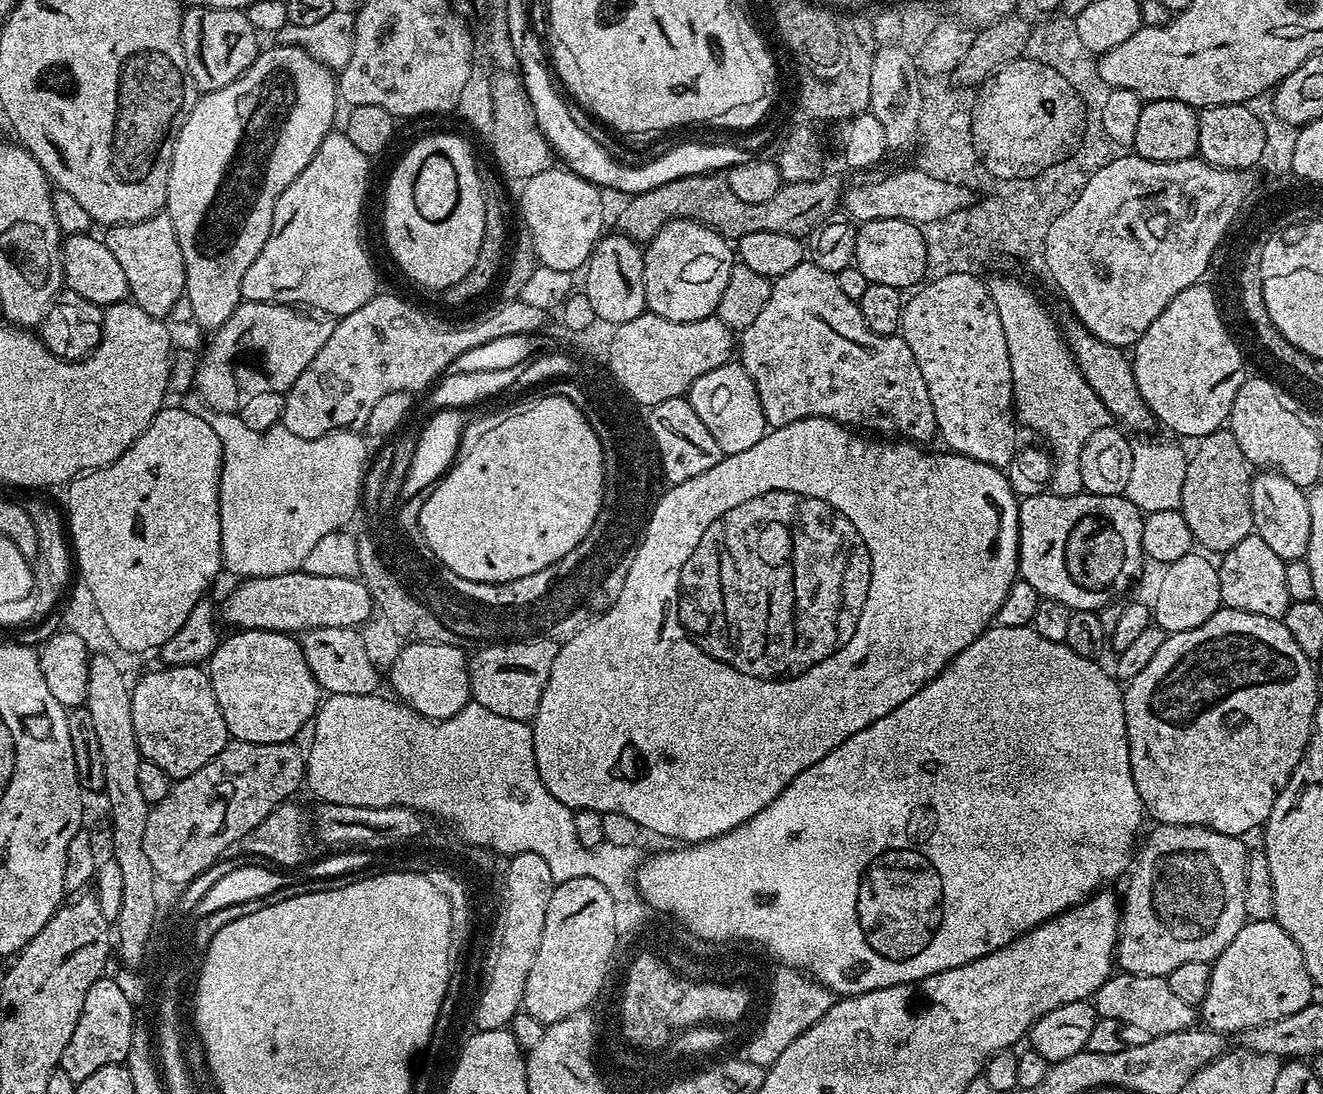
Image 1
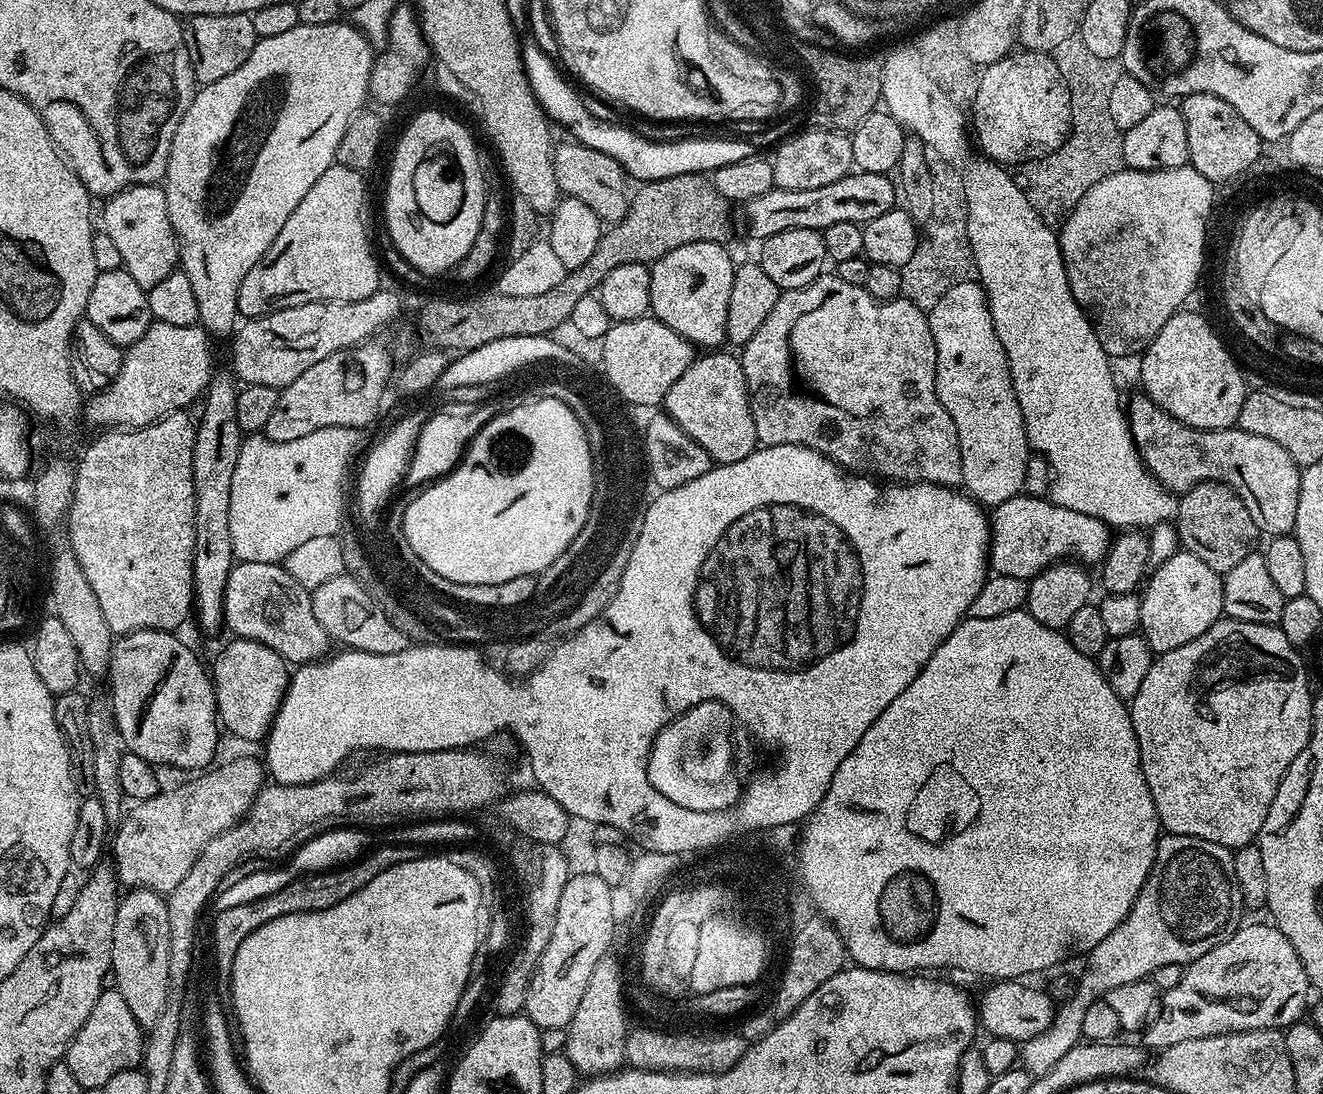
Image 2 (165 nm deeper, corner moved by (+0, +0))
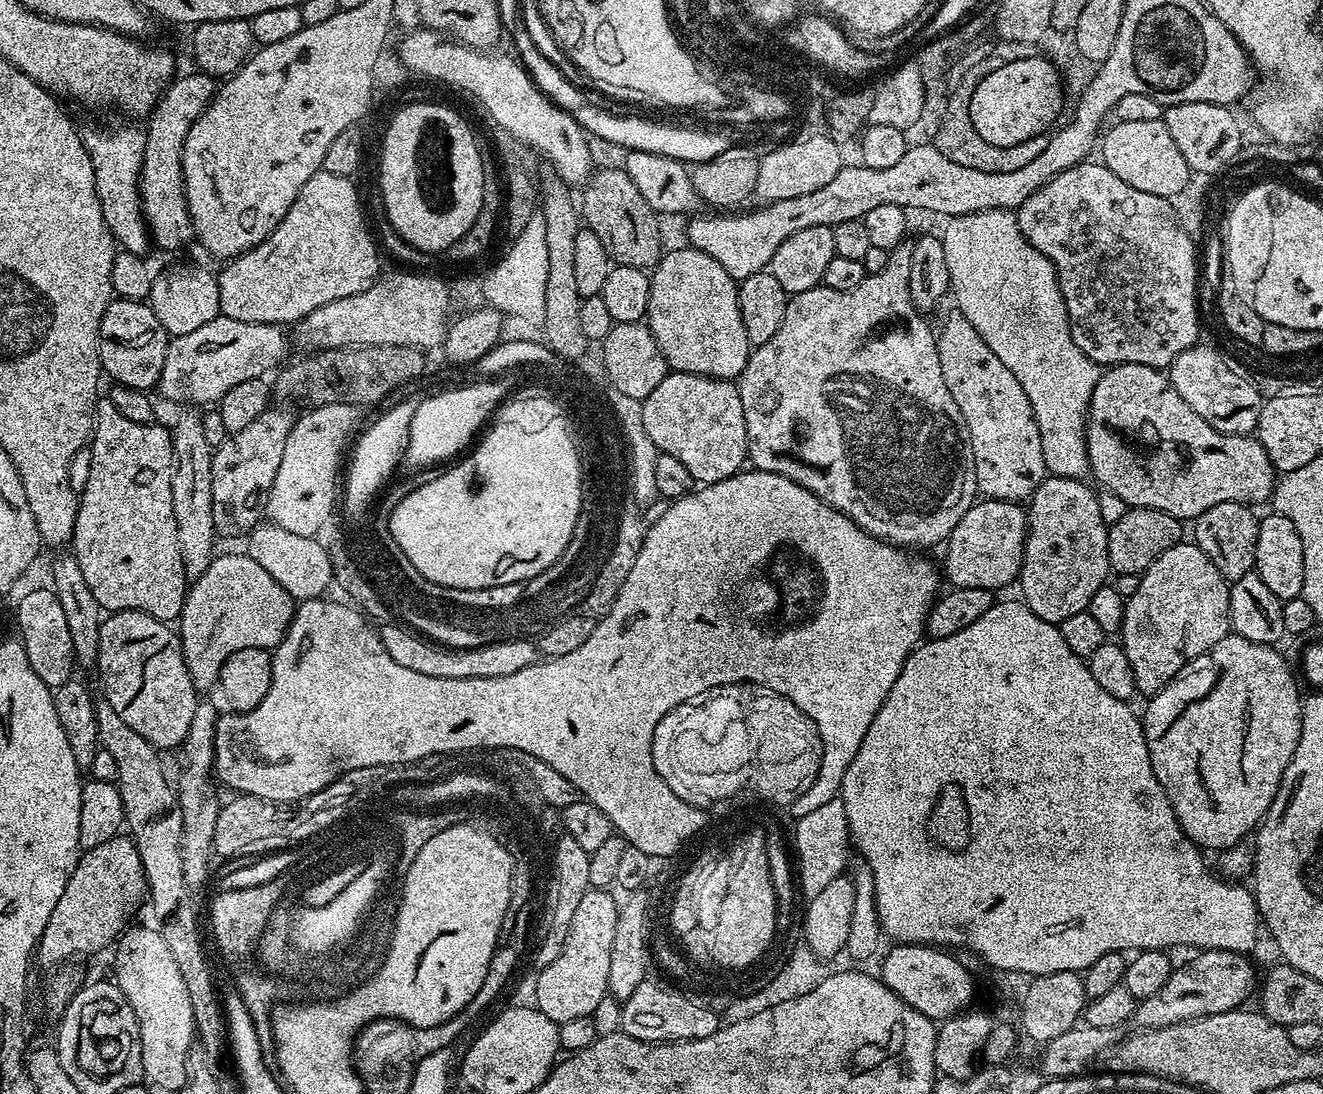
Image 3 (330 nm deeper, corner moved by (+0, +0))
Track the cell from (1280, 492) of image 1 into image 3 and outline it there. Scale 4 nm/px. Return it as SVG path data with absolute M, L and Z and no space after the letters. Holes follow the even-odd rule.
M1113 364L1107 370L1101 371L1100 381L1098 386L1094 386L1092 402L1088 406L1088 427L1084 429L1084 437L1088 447L1088 466L1091 477L1095 477L1097 482L1104 487L1105 493L1122 498L1128 508L1162 510L1182 522L1195 521L1196 517L1201 516L1206 510L1210 510L1210 506L1218 506L1218 502L1238 502L1249 506L1257 506L1256 504L1262 503L1263 500L1265 503L1271 497L1278 479L1276 469L1273 468L1266 450L1262 450L1262 446L1256 441L1255 435L1235 436L1214 430L1214 426L1210 426L1210 422L1198 418L1198 414L1194 414L1194 410L1190 410L1190 406L1186 406L1186 402L1182 402L1182 394L1178 394L1178 390L1174 390L1171 380L1161 369L1141 364Z

